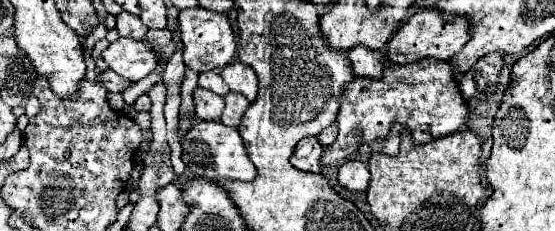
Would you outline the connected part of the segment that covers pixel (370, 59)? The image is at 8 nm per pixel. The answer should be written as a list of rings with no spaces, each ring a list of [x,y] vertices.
[[[354,47],[352,51],[348,51],[348,57],[352,61],[356,77],[368,77],[368,79],[382,77],[382,63],[378,61],[374,51],[368,51],[368,47]]]

